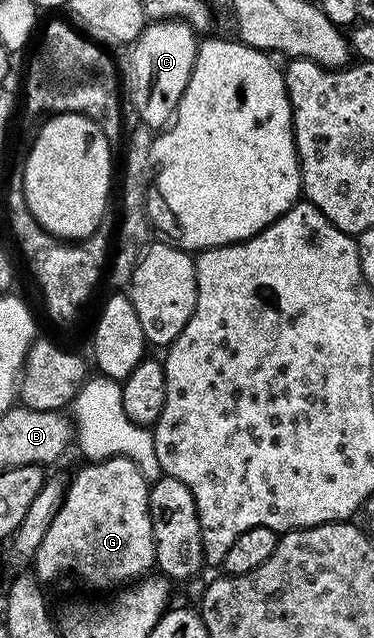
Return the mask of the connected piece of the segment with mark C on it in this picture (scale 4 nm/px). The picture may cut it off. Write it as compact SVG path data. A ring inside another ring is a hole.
M158 19L149 22L144 32L130 45L132 51L128 55L128 68L123 68L122 83L126 88L126 99L132 102L136 115L141 124L149 127L153 133L159 133L171 124L176 117L176 110L182 101L182 93L186 93L186 85L190 81L190 73L194 69L198 32L189 23L180 19Z

